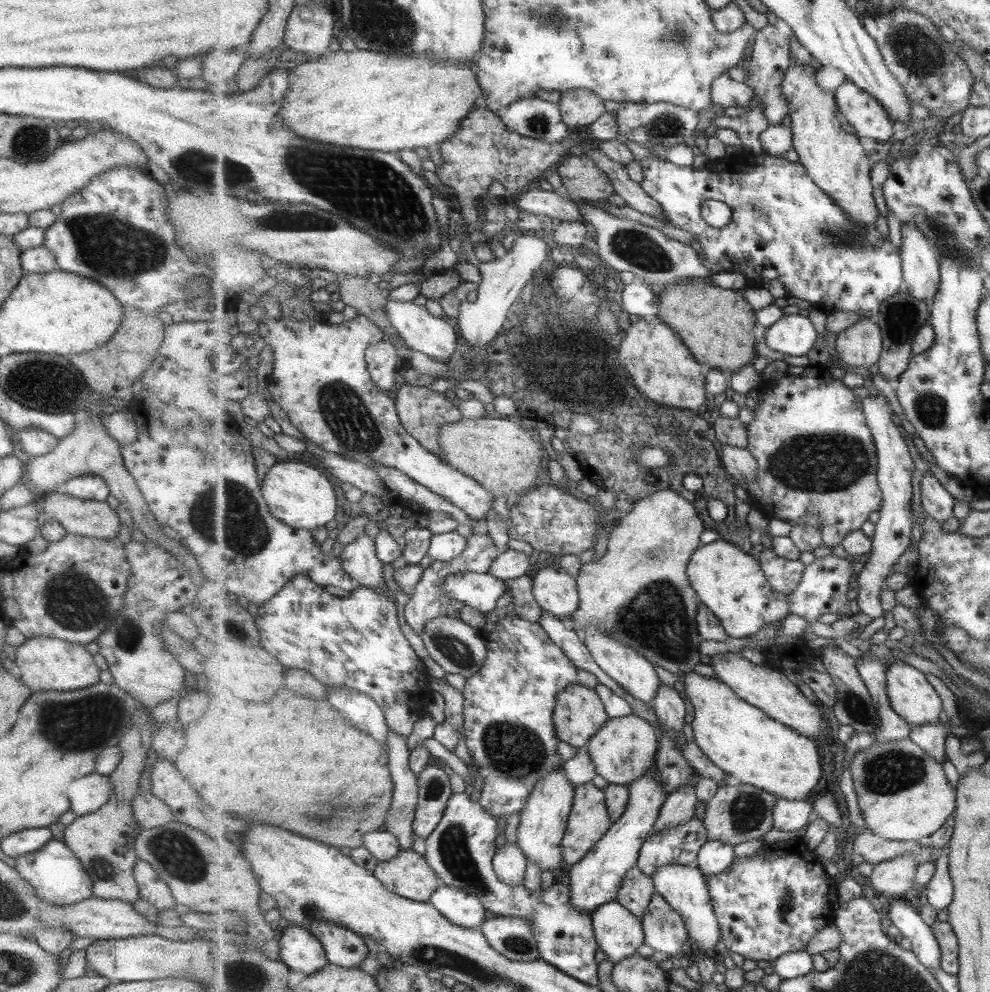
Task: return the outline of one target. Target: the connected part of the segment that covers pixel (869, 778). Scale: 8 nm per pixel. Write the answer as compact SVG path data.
M910 739L873 741L869 746L859 749L849 764L853 776L858 805L864 816L866 827L887 840L917 841L933 836L935 832L952 822L957 811L958 792L946 775L943 763L931 756L922 746Z

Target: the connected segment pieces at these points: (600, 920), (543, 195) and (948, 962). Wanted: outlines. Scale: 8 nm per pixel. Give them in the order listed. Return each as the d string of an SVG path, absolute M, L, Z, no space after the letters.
M618 900L600 906L592 913L592 919L599 949L614 964L637 954L646 944L642 919Z
M531 189L512 199L512 202L521 210L531 214L558 218L561 221L573 222L582 220L582 214L576 203L570 198L565 198L553 191Z
M935 921L932 924L935 937L941 947L940 967L949 974L958 976L960 973L960 943L952 924L947 921Z

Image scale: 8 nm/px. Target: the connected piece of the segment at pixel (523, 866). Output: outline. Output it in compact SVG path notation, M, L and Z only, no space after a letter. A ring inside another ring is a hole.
M505 844L498 849L494 870L507 885L521 886L526 878L529 860L518 844Z

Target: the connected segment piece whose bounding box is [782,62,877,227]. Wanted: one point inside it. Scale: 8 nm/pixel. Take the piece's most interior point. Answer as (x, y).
(836, 160)

